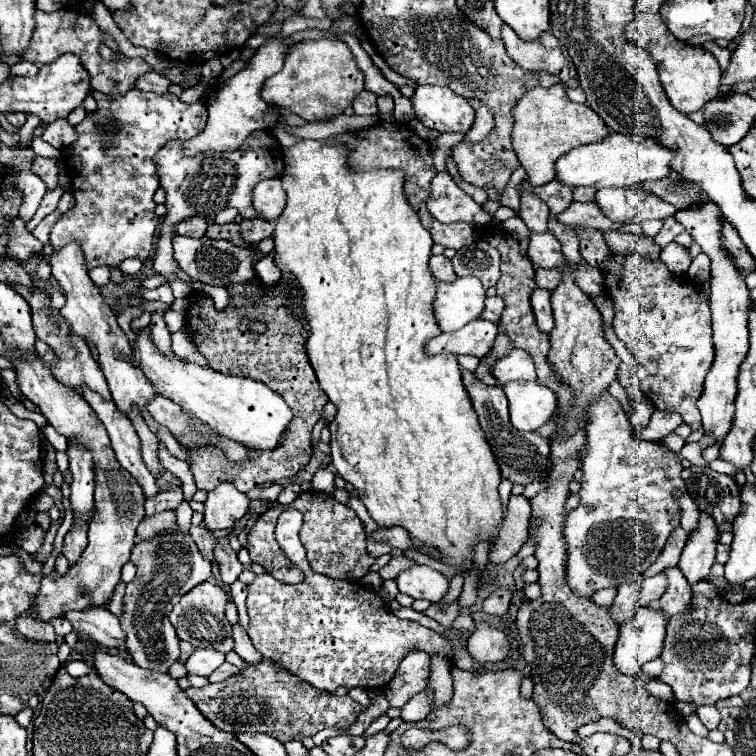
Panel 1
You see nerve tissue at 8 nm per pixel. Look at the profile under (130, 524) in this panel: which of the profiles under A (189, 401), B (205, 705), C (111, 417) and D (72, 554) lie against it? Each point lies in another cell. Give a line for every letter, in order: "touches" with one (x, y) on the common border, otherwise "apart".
A: apart
B: apart
C: touches (111, 446)
D: touches (86, 546)

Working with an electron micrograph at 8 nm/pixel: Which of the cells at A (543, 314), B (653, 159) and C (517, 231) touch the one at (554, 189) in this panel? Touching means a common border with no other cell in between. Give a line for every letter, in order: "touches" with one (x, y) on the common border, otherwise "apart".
A: apart
B: touches (563, 184)
C: apart

